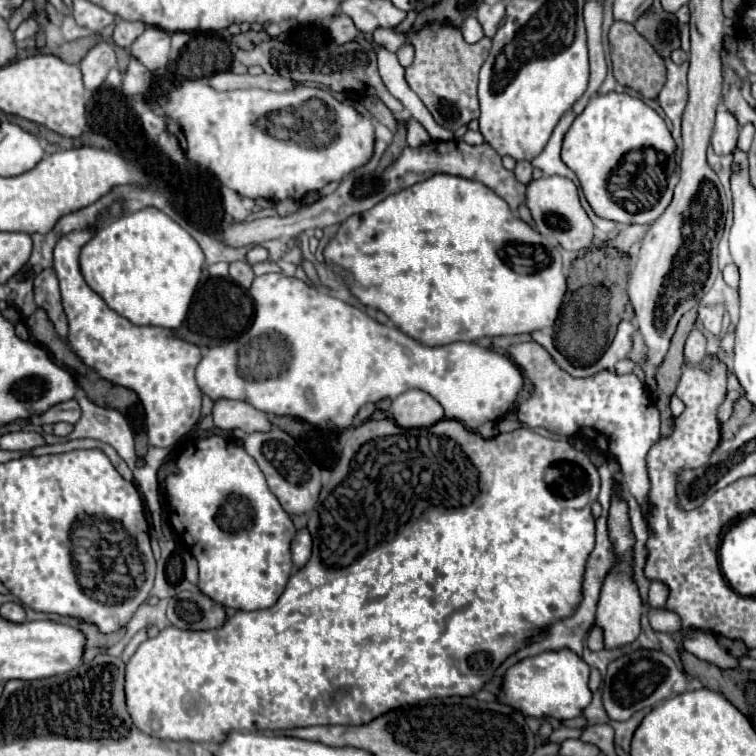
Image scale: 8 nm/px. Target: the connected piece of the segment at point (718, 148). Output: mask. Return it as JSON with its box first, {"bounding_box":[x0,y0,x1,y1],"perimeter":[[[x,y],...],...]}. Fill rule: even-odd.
{"bounding_box":[711,108,739,154],"perimeter":[[[719,108],[715,128],[713,128],[713,136],[711,136],[713,150],[717,154],[731,154],[737,146],[737,136],[739,136],[737,118],[729,110]]]}

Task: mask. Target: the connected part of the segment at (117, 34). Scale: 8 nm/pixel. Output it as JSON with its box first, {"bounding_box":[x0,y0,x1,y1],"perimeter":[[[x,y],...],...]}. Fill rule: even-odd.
{"bounding_box":[113,20,145,48],"perimeter":[[[117,20],[115,28],[113,28],[113,42],[121,48],[129,48],[137,36],[141,36],[145,30],[143,22],[127,22],[127,20]]]}

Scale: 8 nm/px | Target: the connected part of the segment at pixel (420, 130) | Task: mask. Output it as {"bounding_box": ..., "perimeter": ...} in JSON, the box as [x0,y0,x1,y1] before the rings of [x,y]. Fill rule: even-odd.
{"bounding_box":[407,118,431,146],"perimeter":[[[413,118],[407,120],[407,144],[409,146],[421,146],[421,144],[427,144],[431,142],[431,136],[427,134],[427,130]]]}

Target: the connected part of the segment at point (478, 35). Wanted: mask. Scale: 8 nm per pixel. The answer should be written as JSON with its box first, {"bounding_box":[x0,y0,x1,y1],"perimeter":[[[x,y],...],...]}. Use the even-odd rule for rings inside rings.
{"bounding_box":[461,18,483,44],"perimeter":[[[467,18],[461,26],[461,32],[463,32],[463,38],[469,42],[469,44],[475,44],[483,38],[483,28],[479,24],[477,18]]]}

